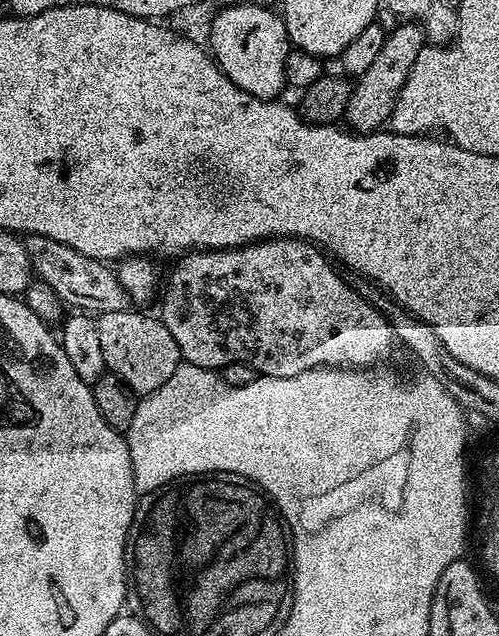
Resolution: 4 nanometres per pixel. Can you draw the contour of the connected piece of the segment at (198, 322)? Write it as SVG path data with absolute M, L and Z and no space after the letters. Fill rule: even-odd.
M271 237L264 241L255 241L253 245L243 245L241 249L208 249L205 251L191 251L181 258L177 262L178 265L170 273L170 278L165 278L164 281L164 292L161 294L162 297L162 313L160 312L160 319L168 327L168 331L172 331L172 339L176 339L176 347L180 347L182 352L183 362L187 365L195 365L201 369L212 369L215 371L220 371L225 365L231 365L232 363L244 363L245 365L251 365L254 369L255 374L261 375L263 377L291 377L292 375L300 375L304 371L315 367L330 367L335 363L341 363L346 367L374 367L378 360L389 351L393 345L396 345L396 338L394 336L394 328L390 325L390 322L382 316L380 311L376 311L370 304L363 299L361 292L357 288L353 289L336 270L333 269L335 266L331 264L328 260L327 254L319 250L317 245L312 245L308 241L303 241L297 237Z

